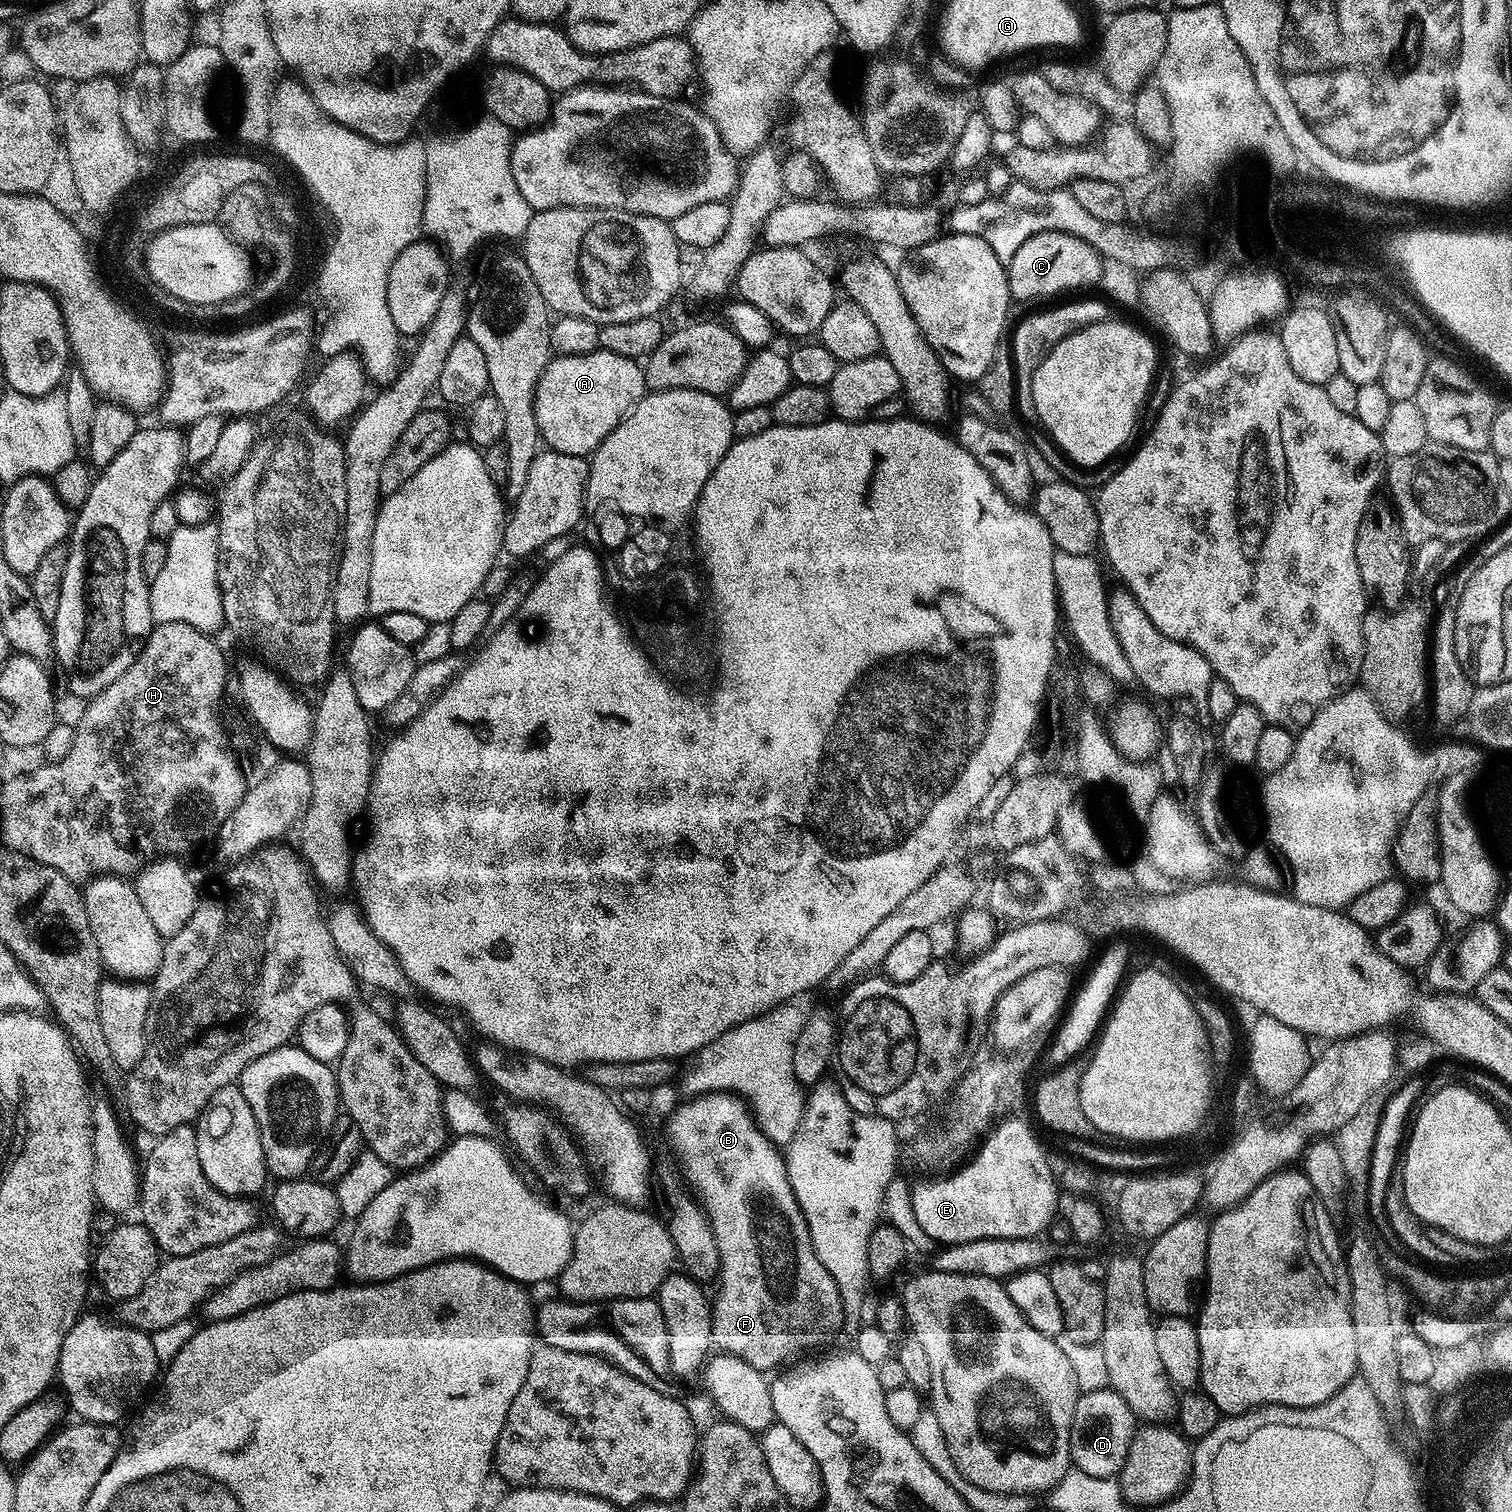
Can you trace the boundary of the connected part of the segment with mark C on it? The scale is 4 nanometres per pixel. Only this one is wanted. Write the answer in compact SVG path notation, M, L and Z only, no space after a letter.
M1042 232L1034 234L1019 246L1011 261L1006 264L1008 270L1008 295L1013 301L1036 300L1039 296L1056 296L1059 292L1072 292L1075 288L1088 288L1099 285L1102 257L1082 238L1068 233Z

